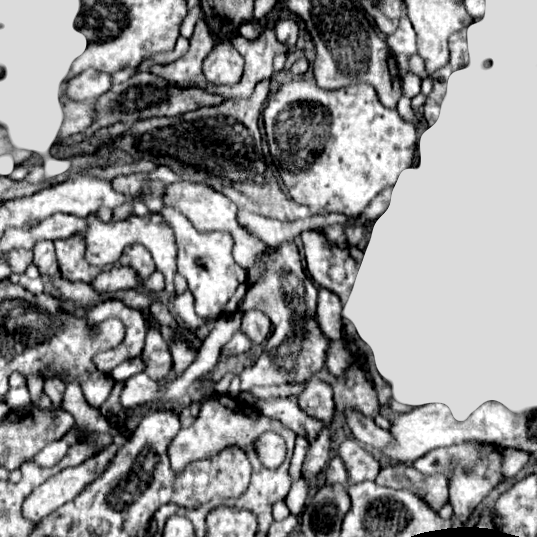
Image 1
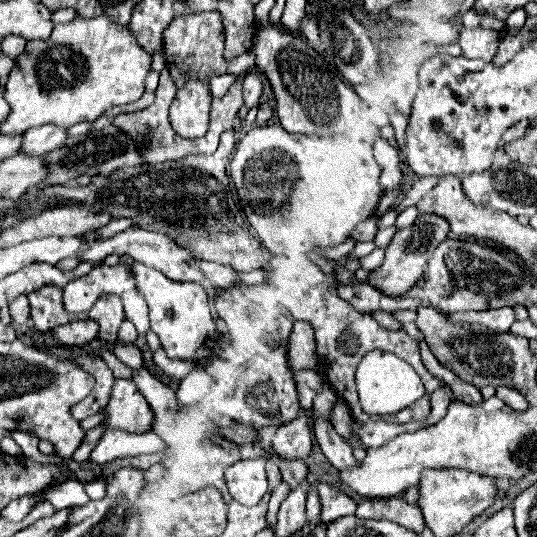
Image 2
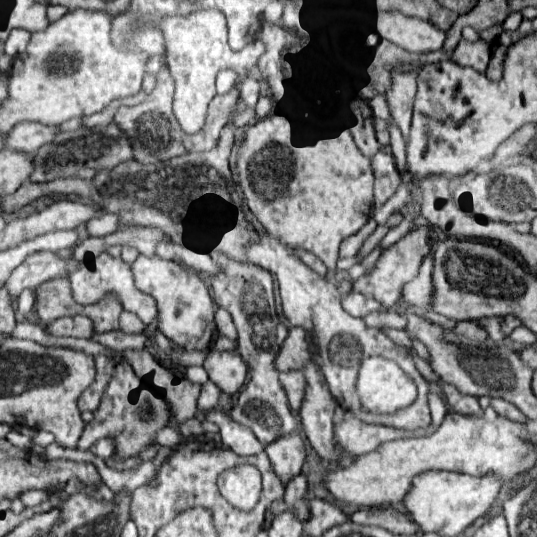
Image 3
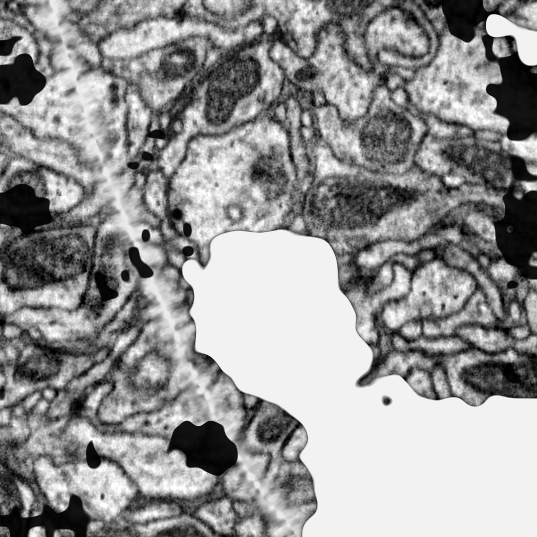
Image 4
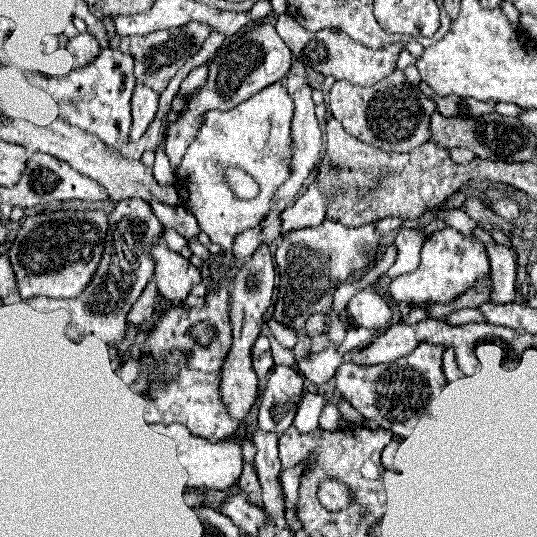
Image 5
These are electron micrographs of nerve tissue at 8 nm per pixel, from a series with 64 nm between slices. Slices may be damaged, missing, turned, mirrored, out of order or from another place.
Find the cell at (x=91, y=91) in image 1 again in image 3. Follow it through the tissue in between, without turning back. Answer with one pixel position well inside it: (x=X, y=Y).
(x=27, y=137)

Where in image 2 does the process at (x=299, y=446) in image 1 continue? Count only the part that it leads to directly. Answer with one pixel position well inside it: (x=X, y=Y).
(x=282, y=492)

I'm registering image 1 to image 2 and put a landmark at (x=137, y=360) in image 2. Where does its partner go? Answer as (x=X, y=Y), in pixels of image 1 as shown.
(x=165, y=310)

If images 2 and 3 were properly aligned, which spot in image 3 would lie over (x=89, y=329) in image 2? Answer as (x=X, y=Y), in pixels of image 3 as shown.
(x=92, y=322)

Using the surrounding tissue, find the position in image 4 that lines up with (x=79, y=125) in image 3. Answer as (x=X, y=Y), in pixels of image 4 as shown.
(x=461, y=132)

